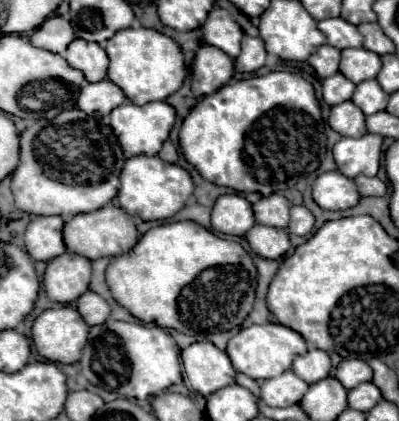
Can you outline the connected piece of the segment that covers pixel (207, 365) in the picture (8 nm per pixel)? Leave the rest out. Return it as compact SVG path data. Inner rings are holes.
M194 342L182 350L182 364L190 388L208 396L220 388L234 384L234 368L226 352L218 350L212 342Z

